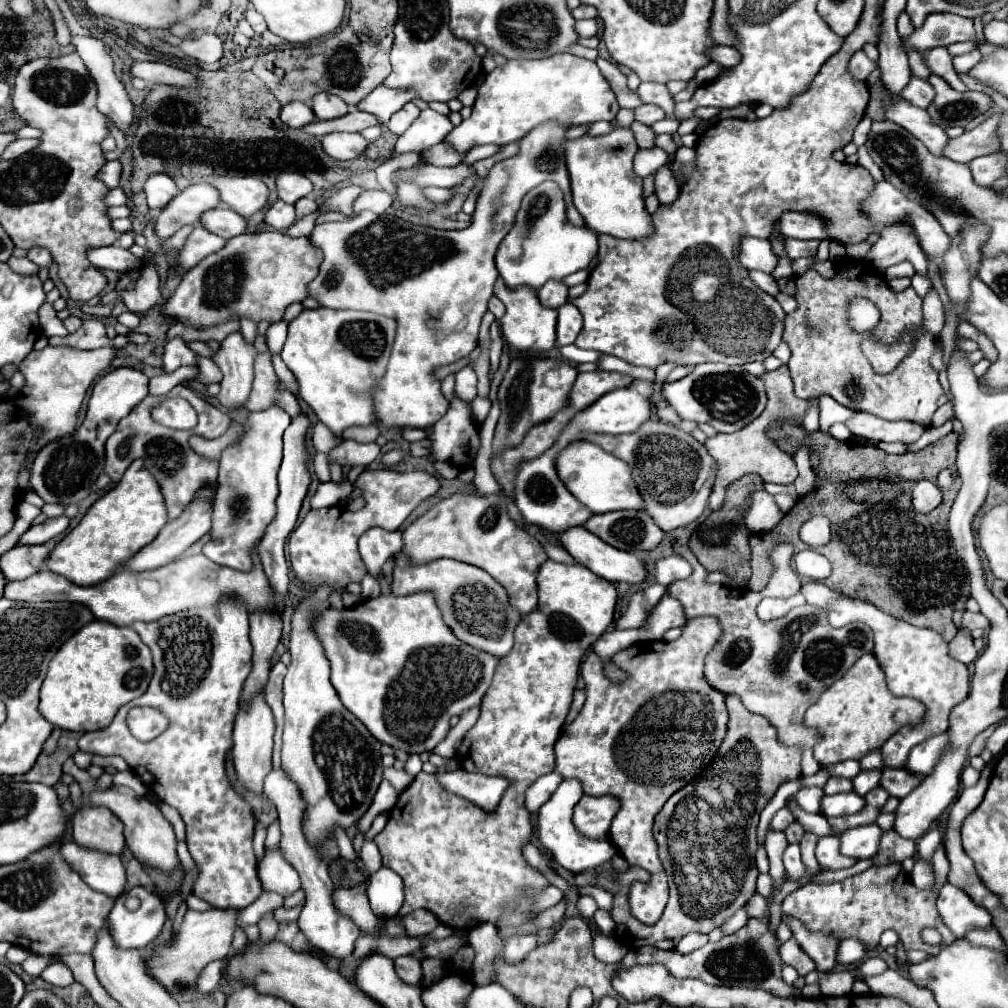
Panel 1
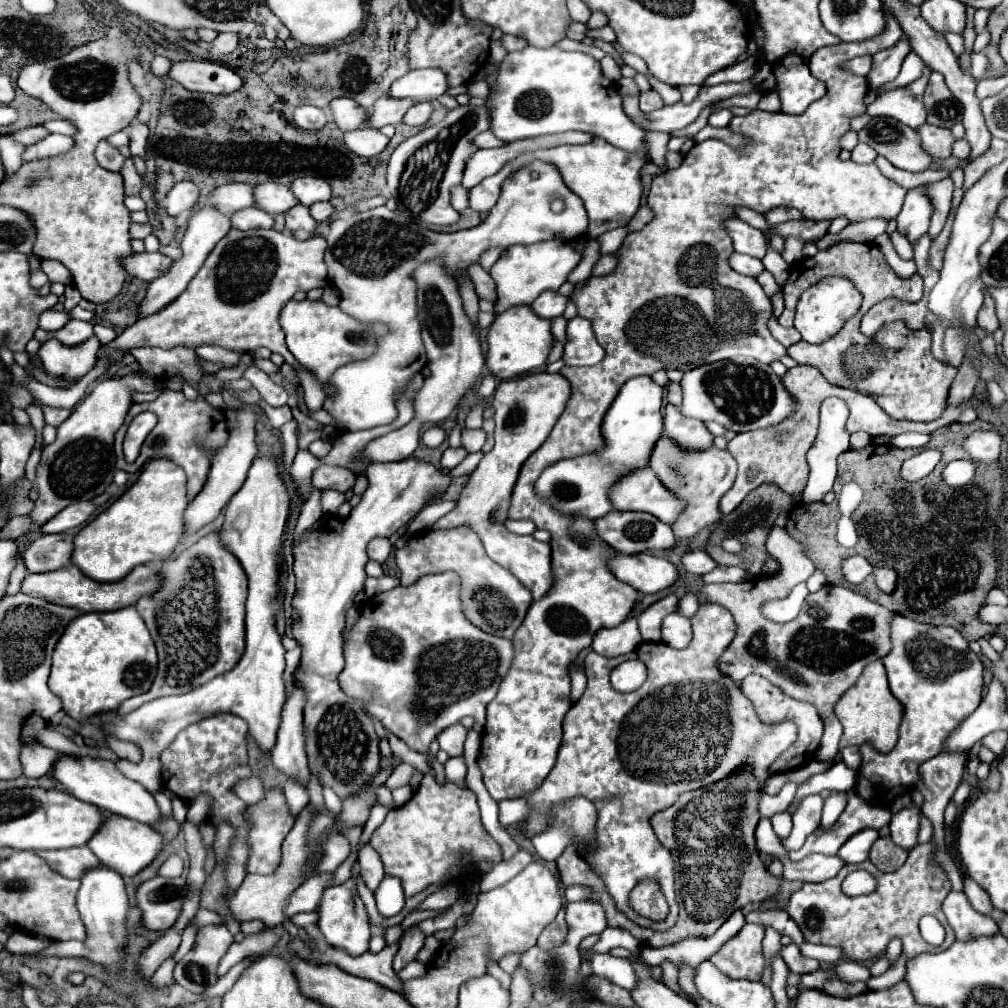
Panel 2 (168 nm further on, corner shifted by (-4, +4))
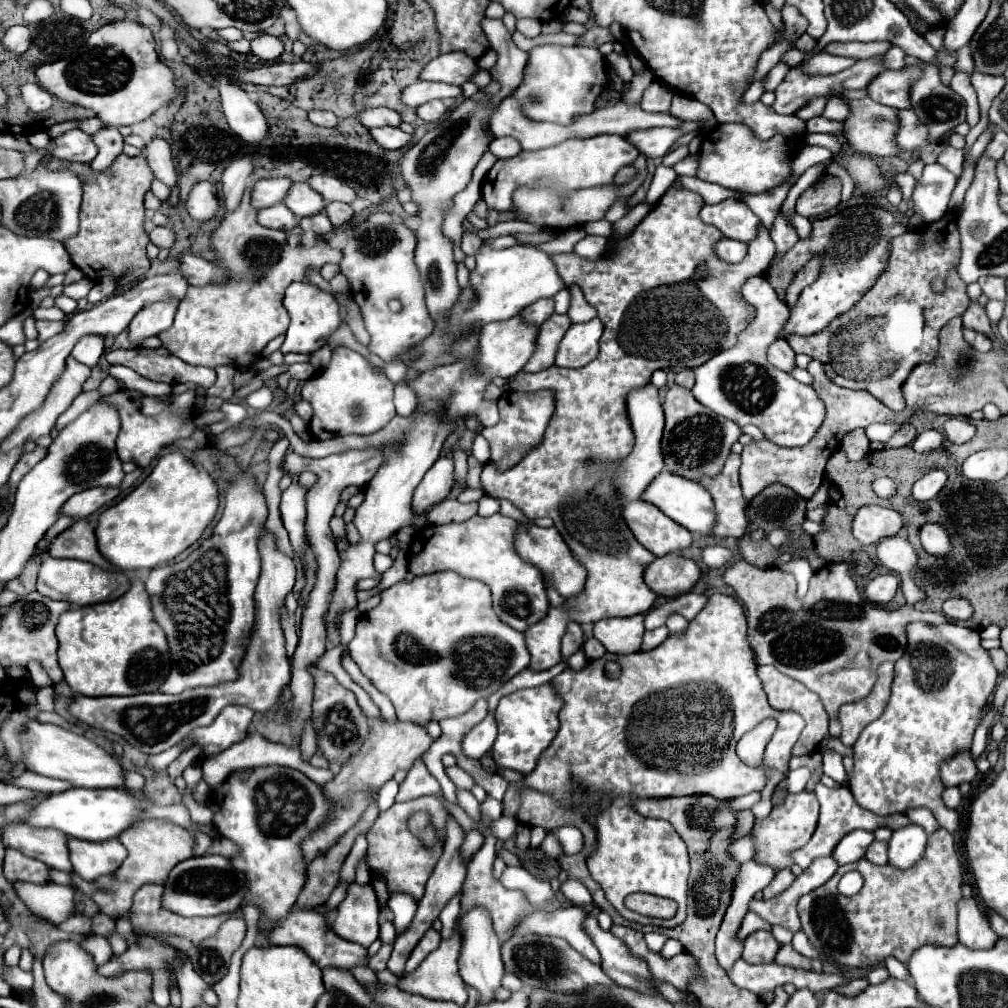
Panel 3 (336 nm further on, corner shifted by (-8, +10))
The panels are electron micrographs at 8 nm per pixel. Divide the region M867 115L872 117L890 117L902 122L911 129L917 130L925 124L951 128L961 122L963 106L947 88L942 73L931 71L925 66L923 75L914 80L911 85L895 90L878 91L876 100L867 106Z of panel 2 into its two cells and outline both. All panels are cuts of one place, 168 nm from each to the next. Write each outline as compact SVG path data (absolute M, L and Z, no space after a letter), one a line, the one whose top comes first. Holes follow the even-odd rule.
M925 66L923 75L911 85L878 91L876 100L867 106L867 115L871 118L890 117L914 130L924 126L927 124L927 112L923 104L923 94L930 74L932 71Z
M932 71L930 74L923 104L926 107L927 124L951 128L963 118L963 106L947 88L942 73Z

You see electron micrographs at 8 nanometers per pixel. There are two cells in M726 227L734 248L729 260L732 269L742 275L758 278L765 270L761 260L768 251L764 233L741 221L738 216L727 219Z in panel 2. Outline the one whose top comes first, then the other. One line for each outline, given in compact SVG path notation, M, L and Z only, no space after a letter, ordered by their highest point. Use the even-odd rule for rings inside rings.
M738 216L727 219L726 227L733 242L734 252L764 259L768 251L768 243L762 231L741 221Z
M732 252L729 262L734 271L754 278L758 278L765 270L760 259L742 253Z

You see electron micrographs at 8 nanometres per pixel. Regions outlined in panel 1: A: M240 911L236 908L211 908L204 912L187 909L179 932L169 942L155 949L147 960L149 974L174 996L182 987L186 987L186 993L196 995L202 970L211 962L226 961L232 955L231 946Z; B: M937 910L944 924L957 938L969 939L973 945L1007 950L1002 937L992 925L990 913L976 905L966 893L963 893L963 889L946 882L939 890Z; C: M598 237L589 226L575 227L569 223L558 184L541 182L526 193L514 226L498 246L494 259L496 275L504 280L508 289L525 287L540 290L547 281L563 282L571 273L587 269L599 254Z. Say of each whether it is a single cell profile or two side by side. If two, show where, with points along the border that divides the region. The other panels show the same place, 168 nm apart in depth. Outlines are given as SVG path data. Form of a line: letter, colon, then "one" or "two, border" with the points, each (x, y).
A: one
B: two, border (992, 926), (972, 929), (965, 937)
C: one

